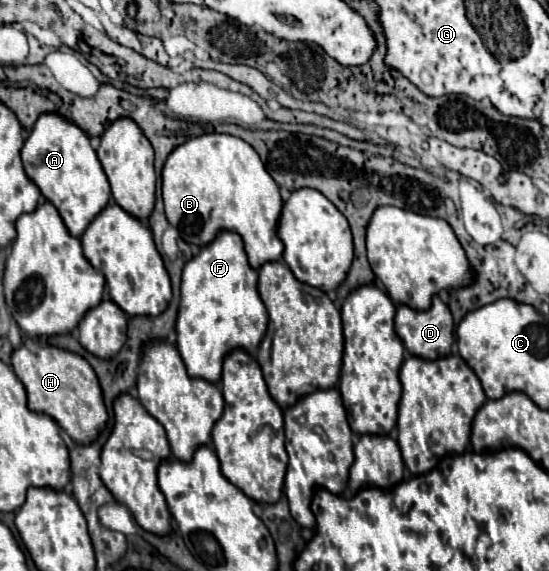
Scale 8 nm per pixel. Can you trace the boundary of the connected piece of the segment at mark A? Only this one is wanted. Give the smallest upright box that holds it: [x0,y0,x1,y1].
[21,114,111,238]

